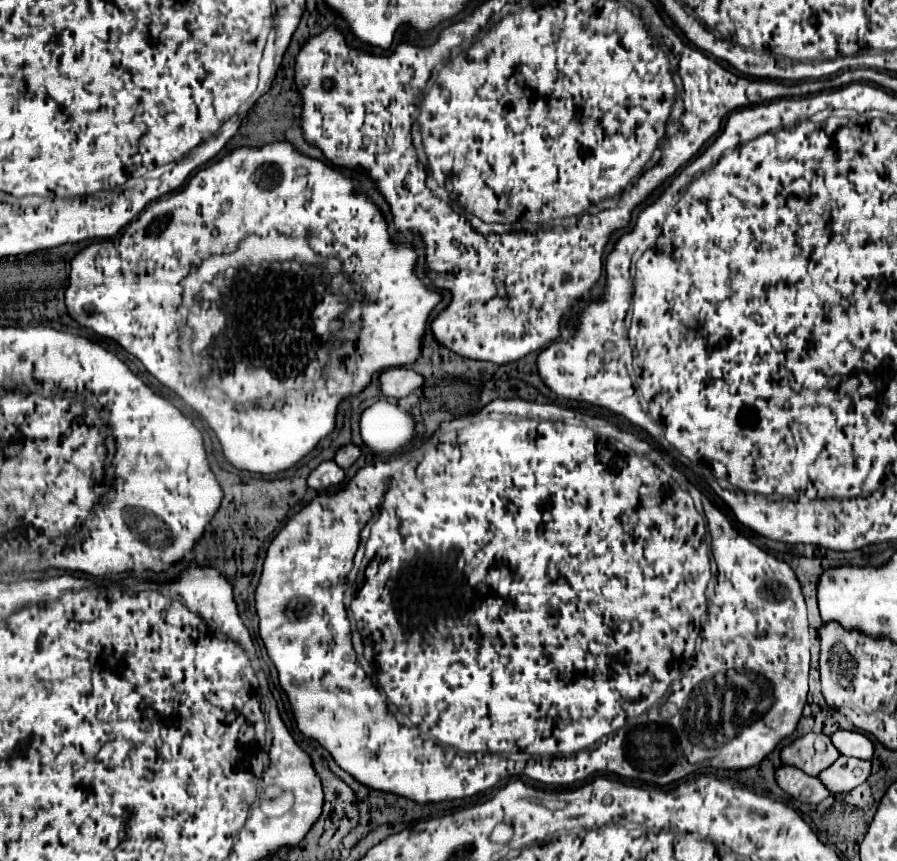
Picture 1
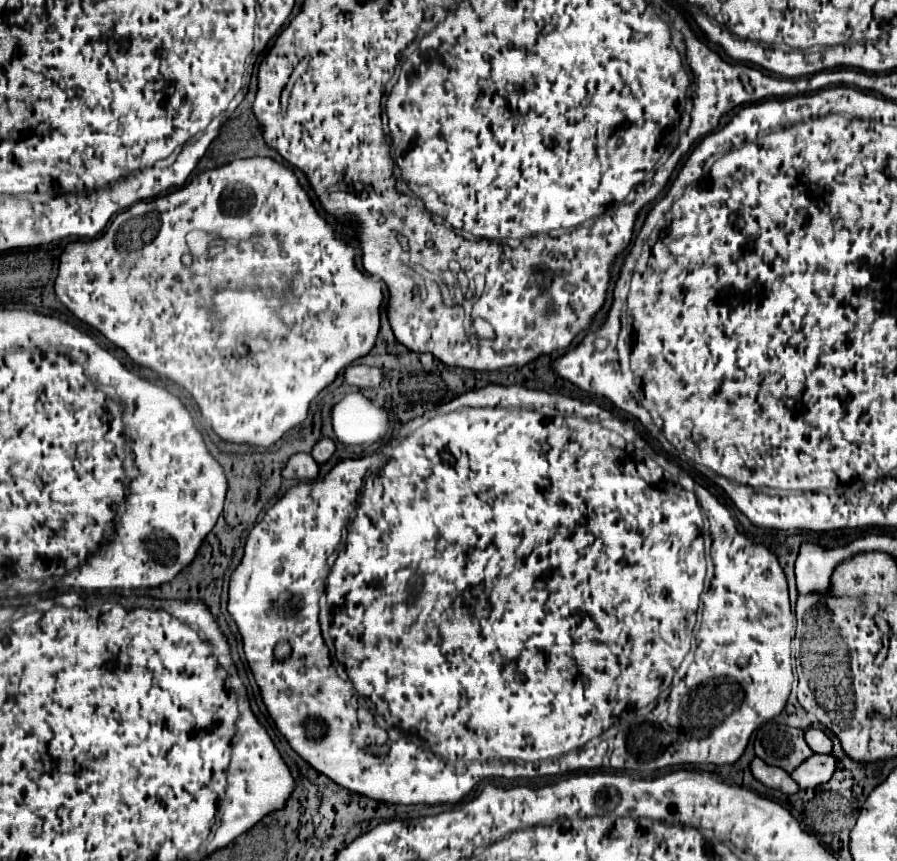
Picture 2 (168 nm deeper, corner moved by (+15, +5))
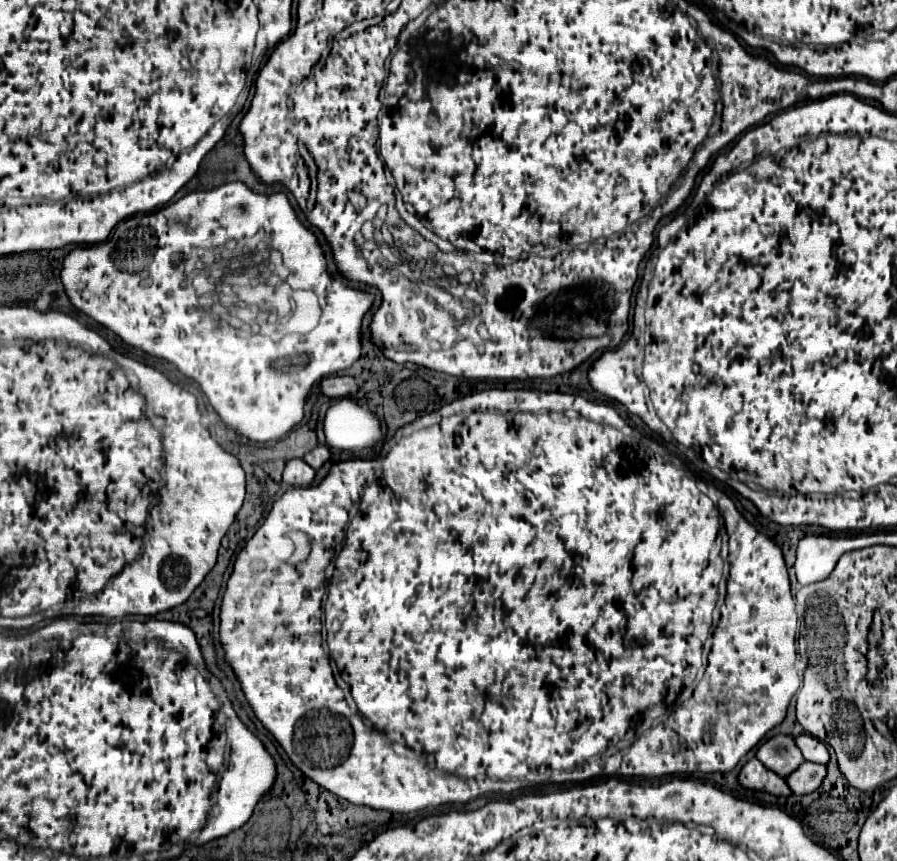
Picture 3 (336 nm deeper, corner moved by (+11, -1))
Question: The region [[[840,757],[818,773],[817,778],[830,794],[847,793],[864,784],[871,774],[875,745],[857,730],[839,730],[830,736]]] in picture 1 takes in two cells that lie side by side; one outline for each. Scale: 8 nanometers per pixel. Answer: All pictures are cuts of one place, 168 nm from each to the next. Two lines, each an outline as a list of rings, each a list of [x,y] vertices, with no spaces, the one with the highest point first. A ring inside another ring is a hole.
[[[855,729],[835,731],[830,739],[840,756],[871,760],[874,755],[875,745],[873,741],[866,737],[866,734]]]
[[[840,756],[818,773],[817,778],[830,794],[847,793],[864,784],[871,774],[871,760]]]

